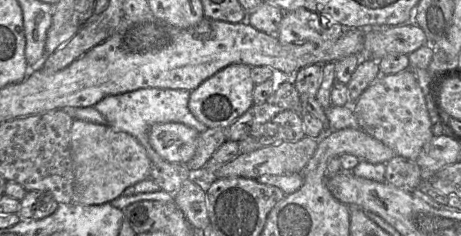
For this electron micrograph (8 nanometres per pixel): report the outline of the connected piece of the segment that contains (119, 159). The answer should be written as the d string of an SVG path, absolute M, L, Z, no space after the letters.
M73 120L70 135L74 188L72 202L82 205L110 203L123 191L150 177L151 160L132 135L109 125Z

